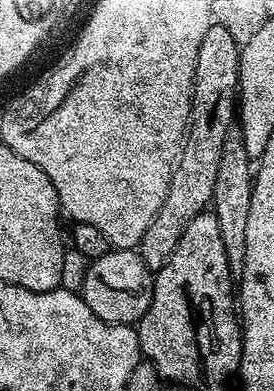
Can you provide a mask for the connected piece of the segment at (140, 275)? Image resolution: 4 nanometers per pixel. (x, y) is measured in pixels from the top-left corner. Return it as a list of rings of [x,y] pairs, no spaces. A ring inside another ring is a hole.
[[[112,250],[108,254],[104,254],[104,258],[89,261],[89,268],[80,291],[83,302],[90,307],[92,314],[96,314],[96,318],[104,318],[104,322],[109,324],[128,324],[131,326],[137,325],[148,310],[153,293],[154,278],[151,269],[147,268],[142,257],[134,250]]]

